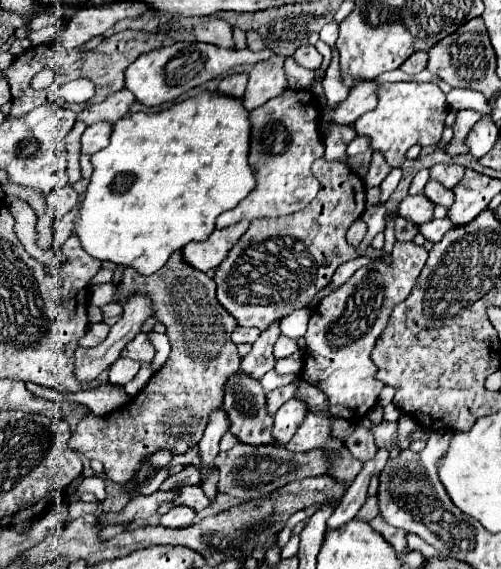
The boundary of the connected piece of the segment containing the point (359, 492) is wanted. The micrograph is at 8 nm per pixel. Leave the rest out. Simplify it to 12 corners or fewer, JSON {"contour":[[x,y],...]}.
{"contour":[[379,449],[355,483],[339,507],[327,519],[327,529],[351,521],[367,499],[371,475],[385,467],[387,449]]}

